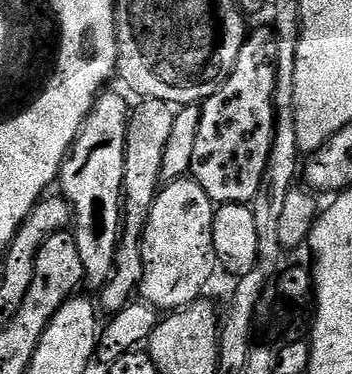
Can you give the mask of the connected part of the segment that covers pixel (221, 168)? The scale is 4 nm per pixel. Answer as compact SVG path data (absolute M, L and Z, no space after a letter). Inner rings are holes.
M246 50L242 59L235 61L235 69L229 80L212 97L200 104L199 137L195 137L195 154L191 156L189 175L199 185L203 185L203 193L207 193L207 197L211 197L214 204L252 204L255 193L259 193L259 185L263 185L263 173L271 157L271 145L277 124L277 108L273 106L274 78L275 71L270 60L268 63L261 59L259 52Z

